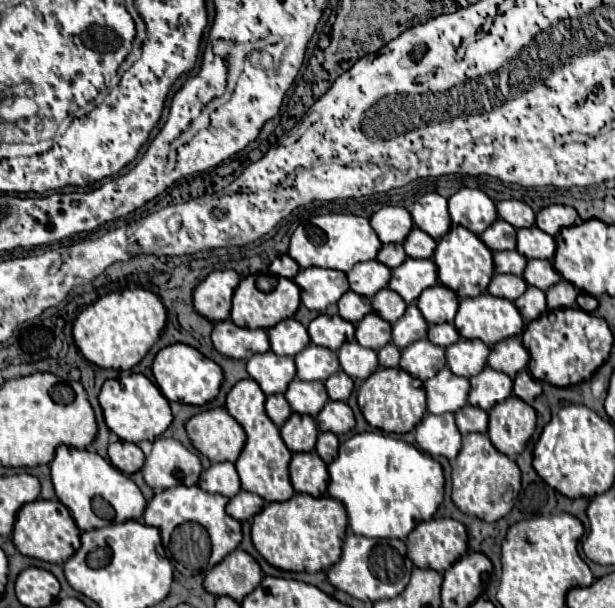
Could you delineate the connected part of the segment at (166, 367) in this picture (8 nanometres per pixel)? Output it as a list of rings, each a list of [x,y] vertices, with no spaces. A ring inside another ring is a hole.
[[[171,344],[163,350],[159,350],[159,354],[155,356],[155,362],[153,362],[153,376],[155,376],[159,390],[171,402],[195,404],[195,406],[203,406],[207,402],[211,402],[217,396],[221,382],[223,382],[221,368],[213,360],[205,358],[199,350],[195,350],[187,344]]]

